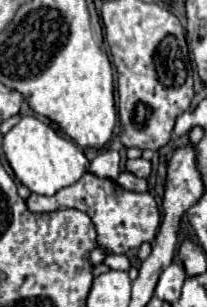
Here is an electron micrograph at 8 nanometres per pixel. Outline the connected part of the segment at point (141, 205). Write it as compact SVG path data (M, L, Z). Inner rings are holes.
M86 172L76 184L62 188L50 198L32 194L26 200L26 206L30 212L54 212L66 208L86 212L96 226L98 248L102 248L106 254L126 254L130 248L140 248L140 244L152 242L161 224L161 212L150 192L130 192L114 180L98 178L90 172Z

